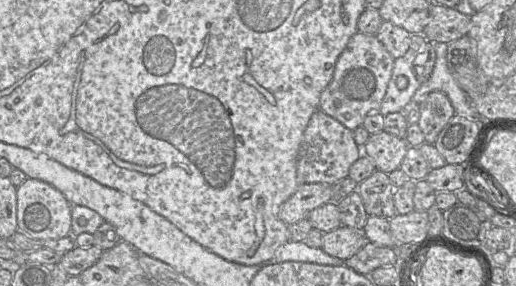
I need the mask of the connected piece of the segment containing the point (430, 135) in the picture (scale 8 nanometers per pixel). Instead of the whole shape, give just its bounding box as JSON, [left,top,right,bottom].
[417,93,455,144]

